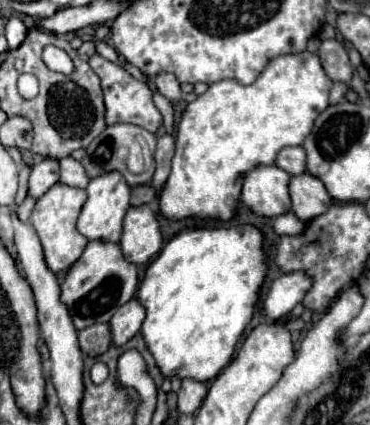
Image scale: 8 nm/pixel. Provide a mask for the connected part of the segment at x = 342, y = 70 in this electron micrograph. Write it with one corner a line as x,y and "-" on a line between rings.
322,40
320,48
318,48
318,56
322,60
322,68
326,70
326,74
336,82
350,82
352,78
352,66
348,60
348,54
344,50
344,46
338,40

